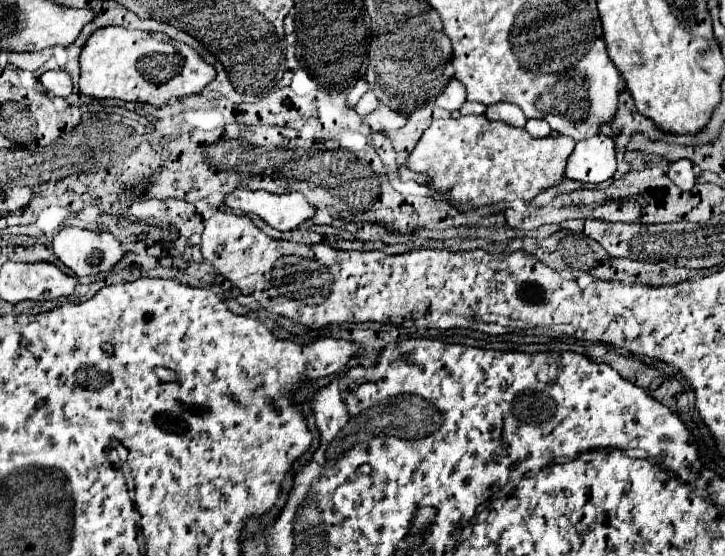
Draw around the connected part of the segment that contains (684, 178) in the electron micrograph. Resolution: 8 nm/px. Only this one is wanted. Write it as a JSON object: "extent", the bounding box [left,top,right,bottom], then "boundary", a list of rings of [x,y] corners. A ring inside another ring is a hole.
{"extent":[666,159,696,191],"boundary":[[[686,159],[670,163],[668,165],[668,173],[666,173],[682,191],[690,191],[696,183],[696,175],[694,175],[694,165]]]}

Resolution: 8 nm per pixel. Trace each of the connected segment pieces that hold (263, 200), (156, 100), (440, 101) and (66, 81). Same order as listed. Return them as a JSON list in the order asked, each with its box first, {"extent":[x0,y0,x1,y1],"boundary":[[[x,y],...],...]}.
[{"extent":[226,189,316,231],"boundary":[[[236,189],[226,197],[226,205],[244,215],[258,215],[278,231],[296,229],[316,215],[314,205],[310,205],[302,193],[276,195],[268,191]]]},{"extent":[80,27,216,107],"boundary":[[[124,27],[98,29],[80,53],[80,91],[94,99],[122,99],[164,107],[170,99],[202,93],[216,71],[194,49],[162,33]]]},{"extent":[426,79,466,111],"boundary":[[[452,79],[446,85],[446,89],[442,91],[440,97],[430,99],[426,104],[434,104],[437,107],[442,107],[442,109],[454,111],[454,109],[460,109],[464,105],[464,101],[466,101],[466,89],[464,89],[464,85],[460,81],[456,81],[456,79]]]},{"extent":[40,71,72,97],"boundary":[[[46,71],[40,77],[40,83],[44,85],[48,95],[56,97],[68,97],[72,93],[72,79],[66,71]]]}]

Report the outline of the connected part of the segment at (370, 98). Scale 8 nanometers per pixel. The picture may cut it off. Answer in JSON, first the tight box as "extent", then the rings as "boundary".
{"extent":[356,91,380,115],"boundary":[[[366,91],[366,93],[362,95],[362,99],[358,101],[358,105],[356,105],[356,113],[358,113],[358,115],[368,115],[368,113],[372,113],[378,105],[380,105],[380,103],[378,103],[376,95],[374,95],[372,91]]]}

